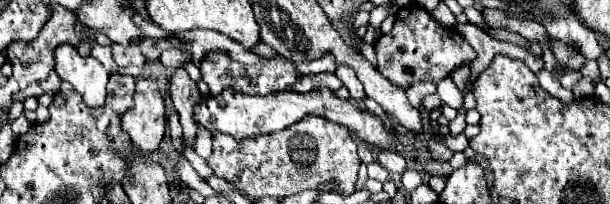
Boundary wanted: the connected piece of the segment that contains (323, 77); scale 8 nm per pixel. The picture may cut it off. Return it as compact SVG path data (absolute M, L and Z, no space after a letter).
M320 72L320 74L314 74L314 76L308 76L308 84L312 84L312 90L318 88L318 86L330 86L332 90L338 90L338 88L344 86L340 82L340 78L332 72Z

